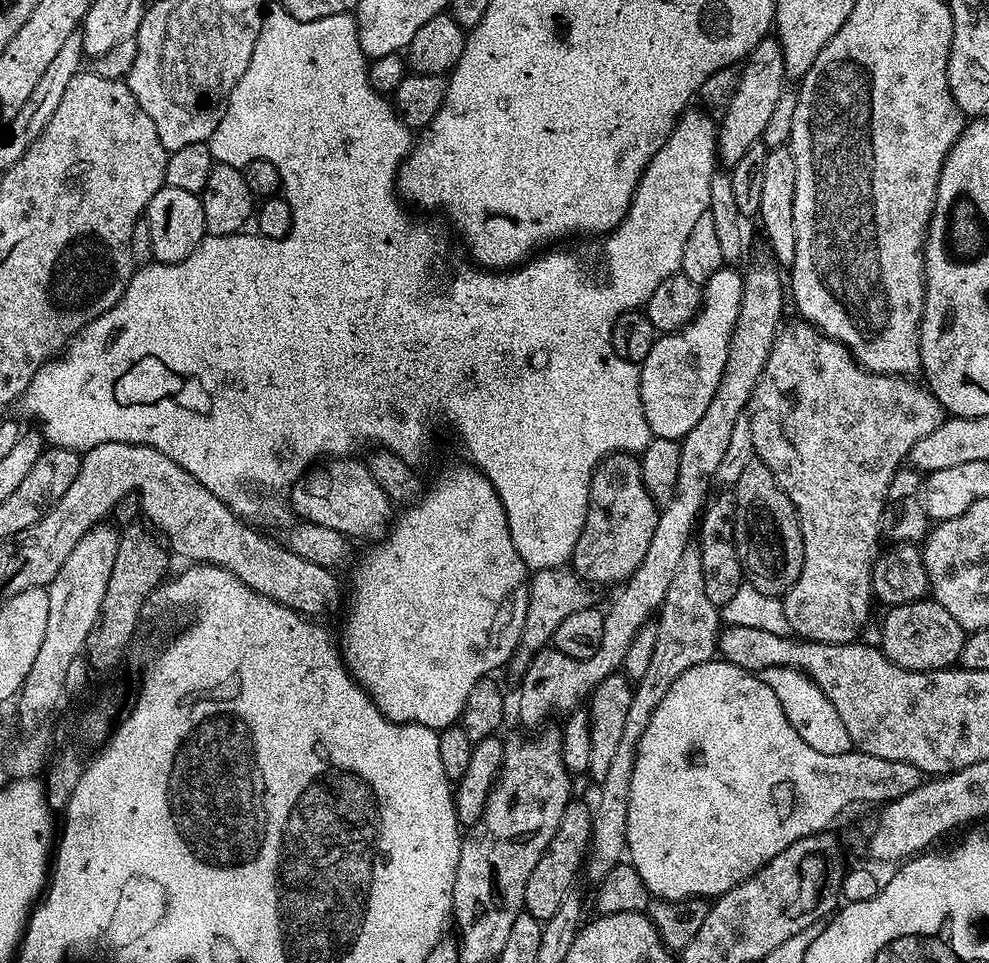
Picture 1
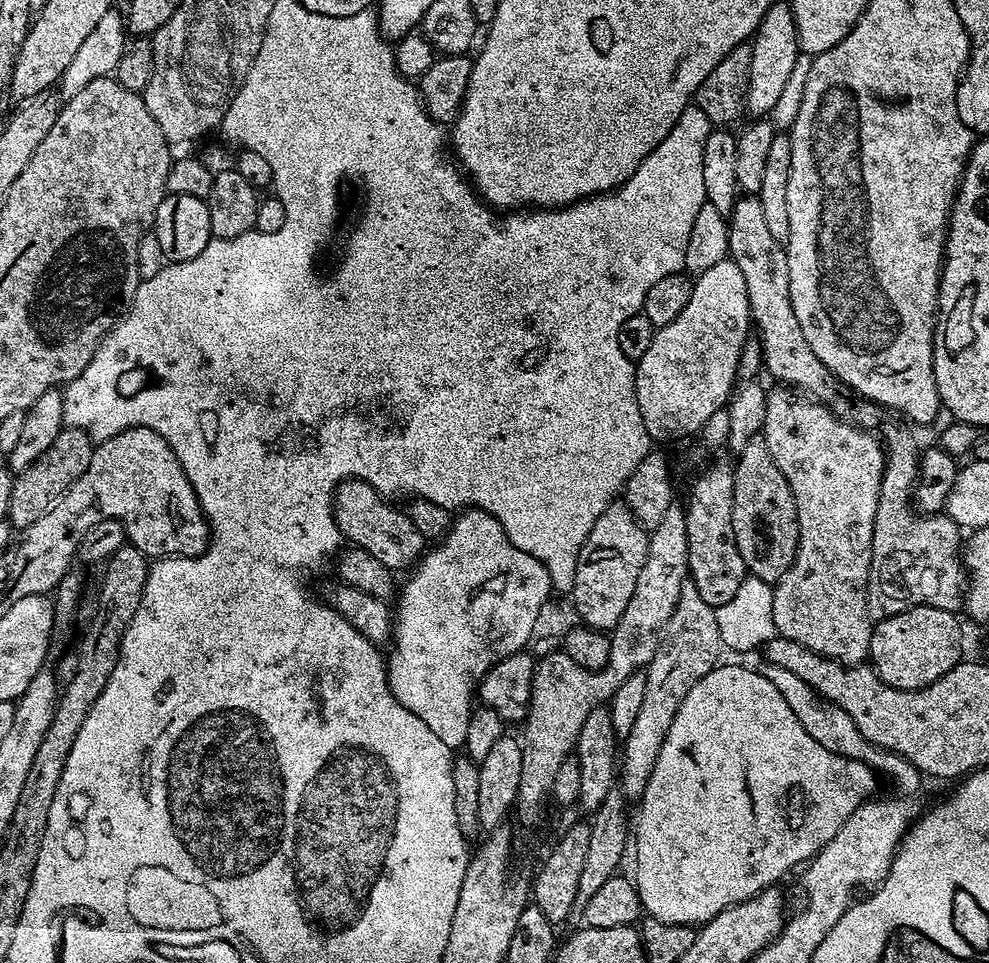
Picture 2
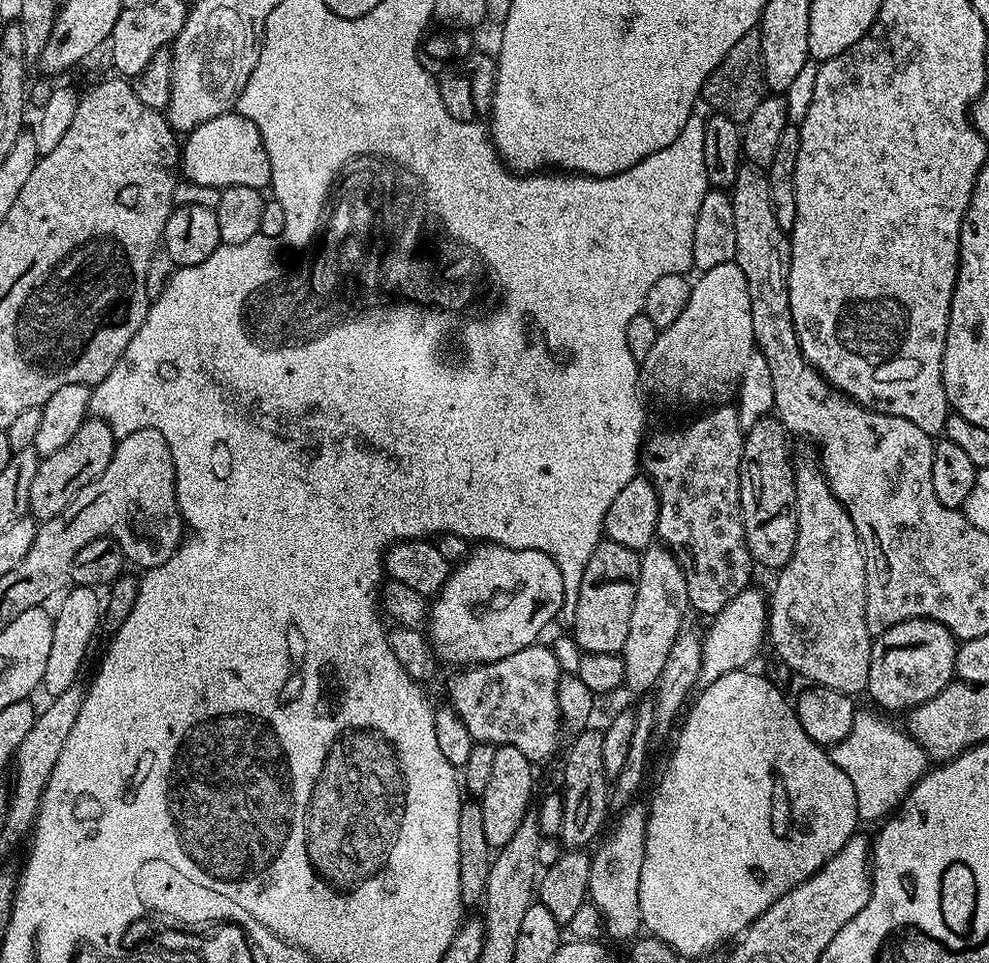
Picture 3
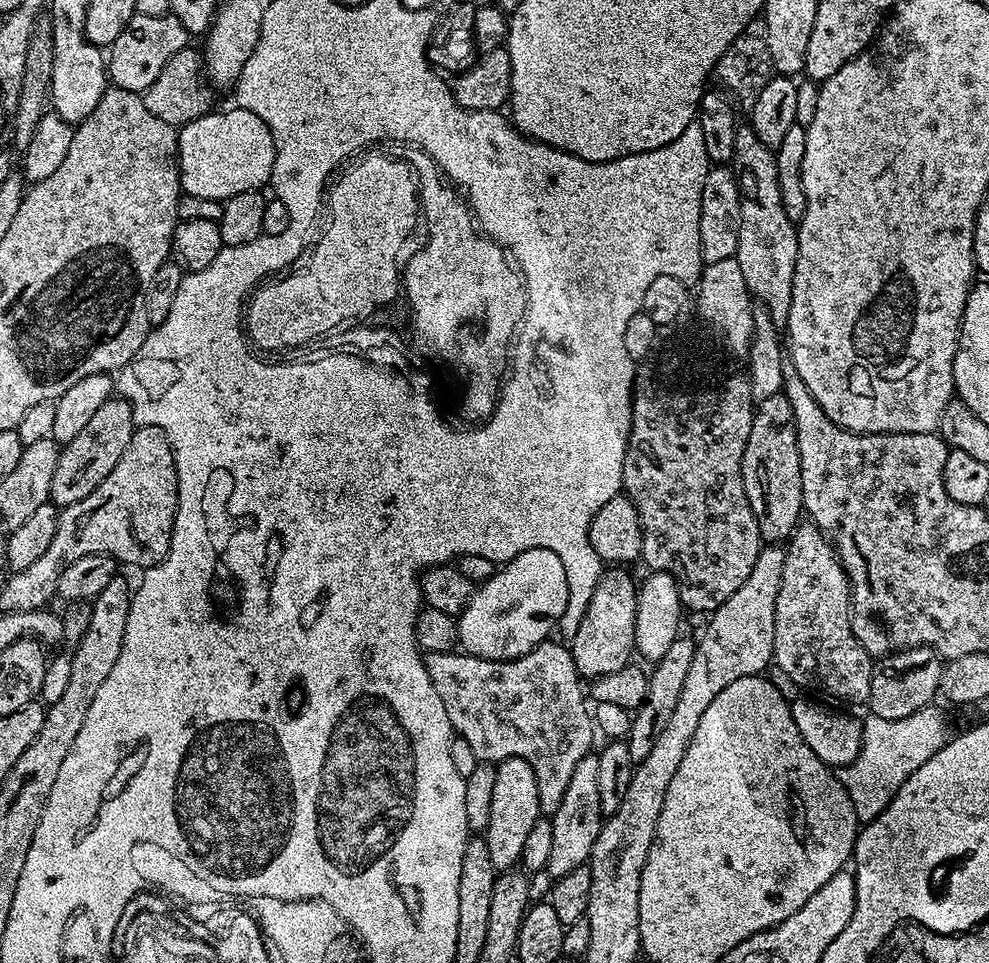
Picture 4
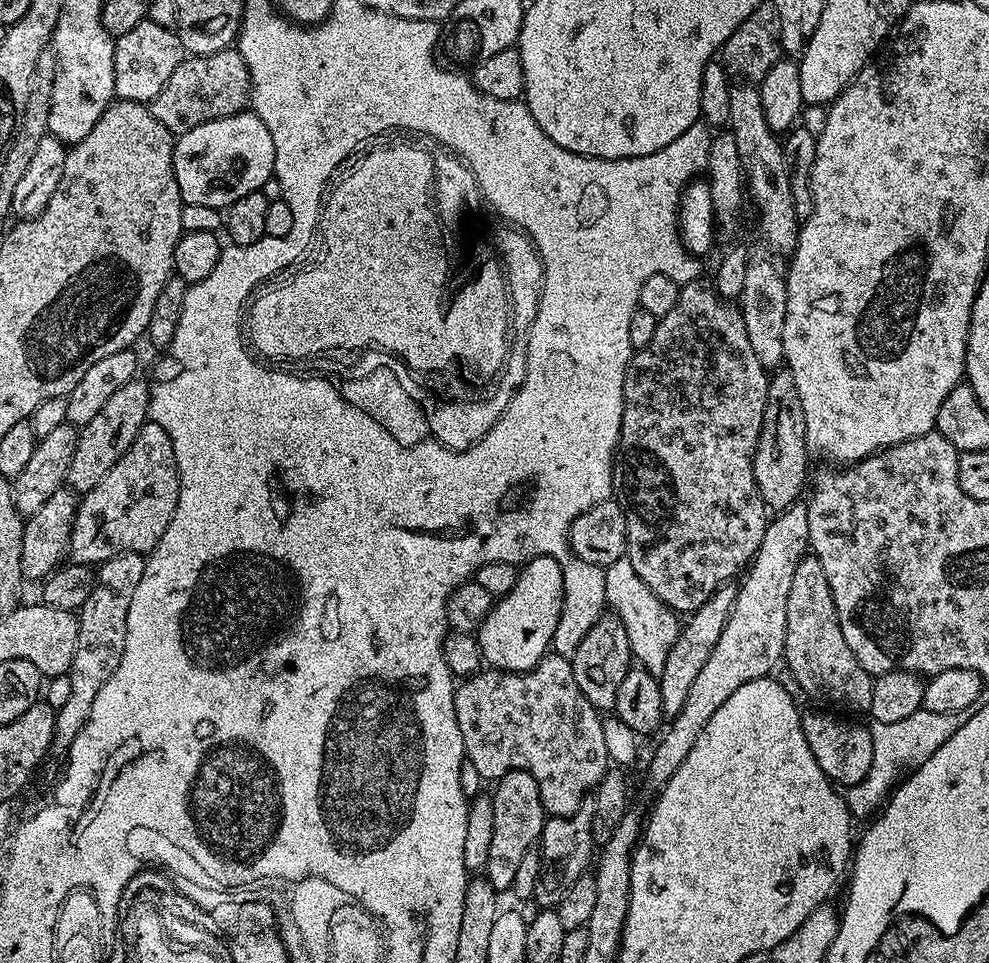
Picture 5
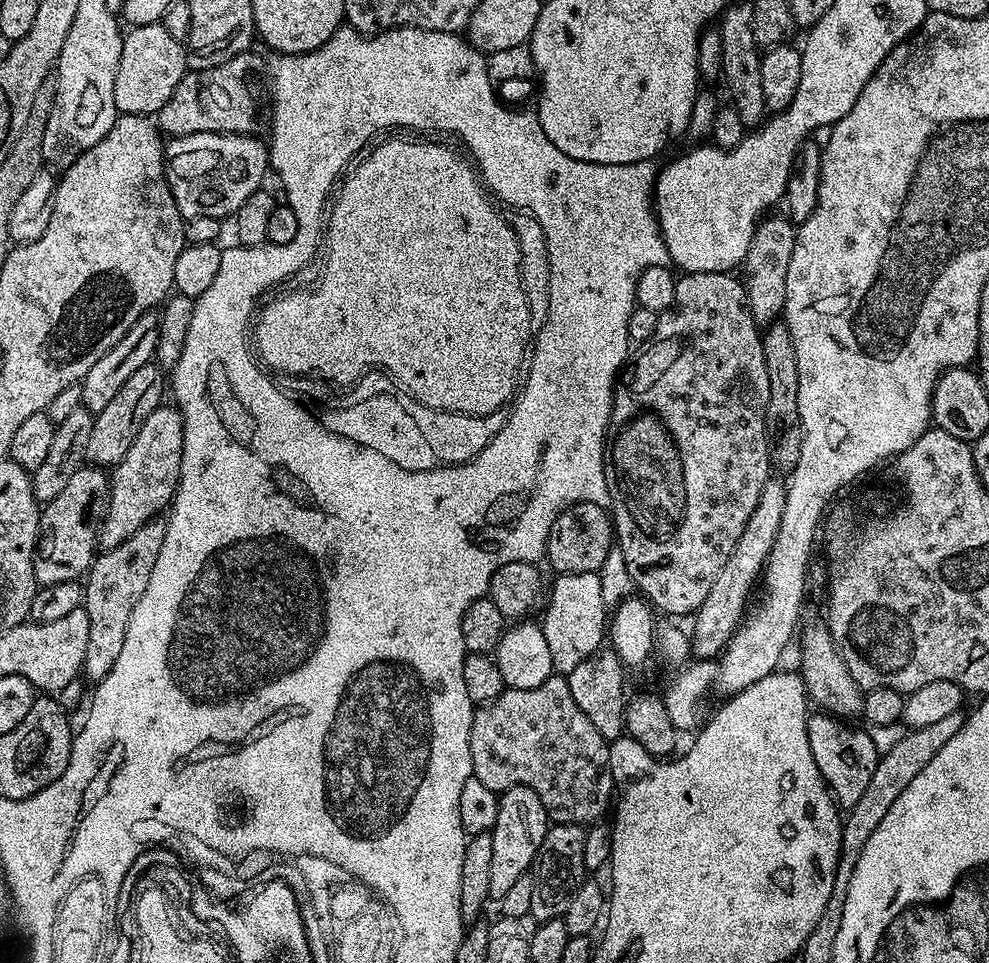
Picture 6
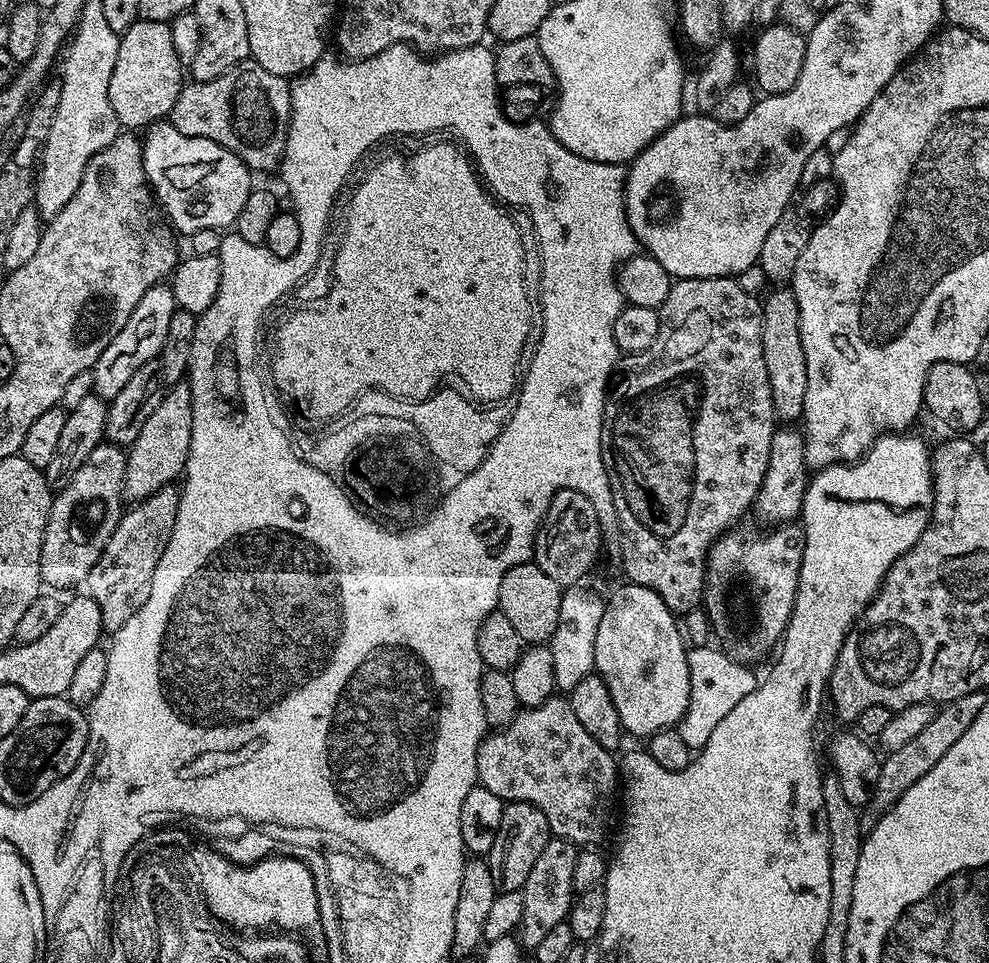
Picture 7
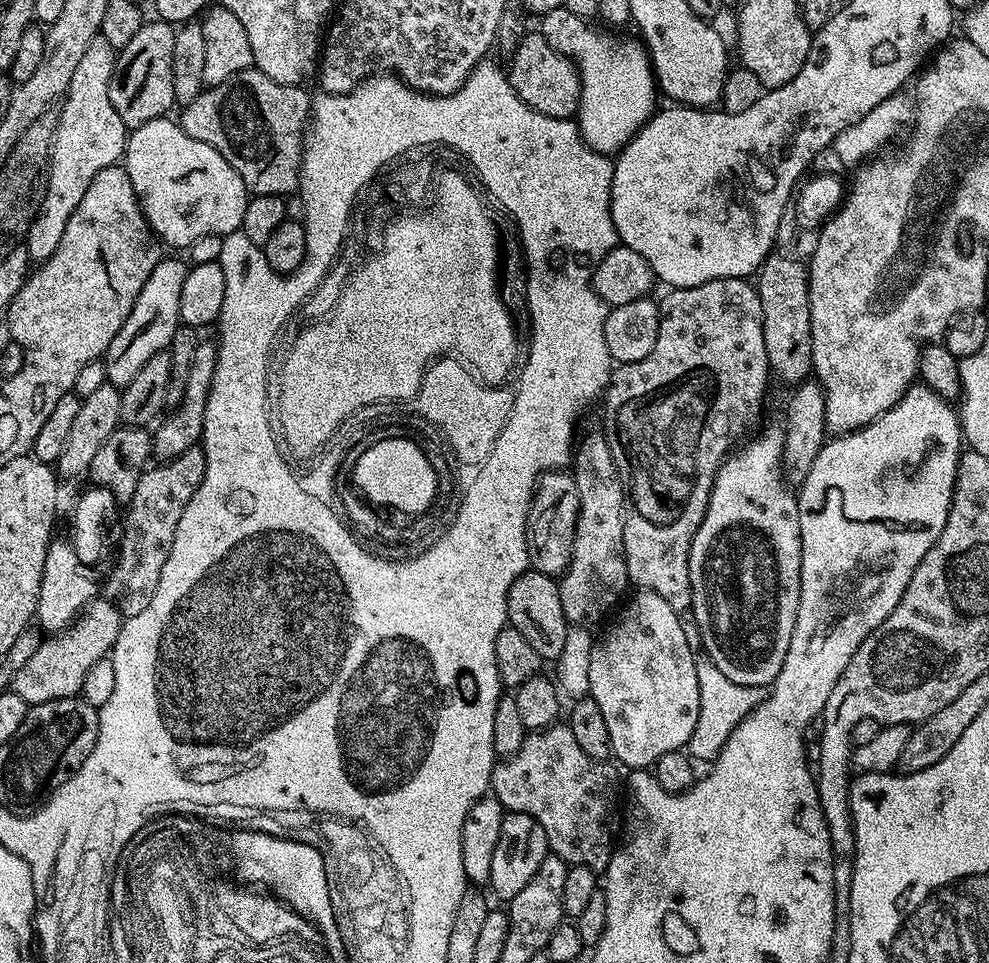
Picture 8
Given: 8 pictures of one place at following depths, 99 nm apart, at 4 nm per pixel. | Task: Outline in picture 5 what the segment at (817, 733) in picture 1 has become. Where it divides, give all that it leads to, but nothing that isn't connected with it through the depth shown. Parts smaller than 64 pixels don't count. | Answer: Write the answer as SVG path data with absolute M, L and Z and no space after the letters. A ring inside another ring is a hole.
M921 706L910 718L902 718L902 722L873 723L872 750L870 759L857 784L851 785L846 792L848 810L857 821L867 821L877 815L878 809L887 801L890 793L897 787L903 768L911 769L921 760L930 758L950 734L955 734L959 728L966 726L968 712L951 712L950 714L934 714ZM900 776L900 777L899 777ZM897 779L897 780L896 780ZM877 807L877 808L876 808ZM868 816L868 817L867 817Z

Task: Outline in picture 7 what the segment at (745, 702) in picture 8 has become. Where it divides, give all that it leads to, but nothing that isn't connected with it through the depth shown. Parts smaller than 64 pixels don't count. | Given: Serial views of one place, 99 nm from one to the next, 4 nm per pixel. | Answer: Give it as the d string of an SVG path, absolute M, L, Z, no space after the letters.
M691 647L687 654L687 668L690 670L691 702L687 713L680 719L676 729L682 742L692 750L699 750L709 740L708 732L714 732L719 722L726 718L734 706L752 693L759 684L759 677L747 665L739 664L728 657L728 653L716 647Z

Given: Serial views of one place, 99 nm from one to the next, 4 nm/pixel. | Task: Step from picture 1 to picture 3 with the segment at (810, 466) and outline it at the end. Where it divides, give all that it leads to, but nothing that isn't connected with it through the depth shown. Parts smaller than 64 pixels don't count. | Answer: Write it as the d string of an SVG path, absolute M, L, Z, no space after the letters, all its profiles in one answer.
M804 456L797 459L794 464L796 474L796 541L794 542L794 554L790 562L786 562L784 568L779 569L776 585L772 588L772 605L766 612L766 636L772 639L772 648L780 655L780 660L792 672L805 676L813 685L838 690L849 694L863 693L868 686L868 675L870 674L870 654L872 653L872 641L874 639L868 630L866 622L866 562L864 561L864 547L860 545L860 536L856 532L854 522L844 506L838 502L838 498L830 490L828 480L820 470L817 457Z

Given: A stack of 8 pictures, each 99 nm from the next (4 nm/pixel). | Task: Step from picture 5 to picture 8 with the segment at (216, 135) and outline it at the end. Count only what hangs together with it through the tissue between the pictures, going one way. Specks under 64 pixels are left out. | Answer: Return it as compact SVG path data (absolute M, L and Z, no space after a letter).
M161 118L135 125L126 136L122 166L130 178L130 186L134 186L134 194L148 220L148 227L165 245L173 244L184 250L194 238L202 238L202 234L233 235L239 229L242 214L246 214L250 193L234 166L230 166L214 146L206 146L206 142L187 136L175 119Z

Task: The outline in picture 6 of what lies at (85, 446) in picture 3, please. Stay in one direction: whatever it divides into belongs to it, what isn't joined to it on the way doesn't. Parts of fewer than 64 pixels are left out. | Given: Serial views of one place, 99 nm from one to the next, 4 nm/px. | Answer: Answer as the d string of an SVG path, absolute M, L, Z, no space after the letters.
M149 362L122 385L122 390L114 394L114 398L101 410L95 413L94 430L90 430L90 442L86 446L86 460L89 465L105 470L118 465L126 458L126 450L134 446L134 438L138 438L138 430L142 430L142 422L150 418L155 408L161 407L160 400L166 396L166 372L159 364Z

